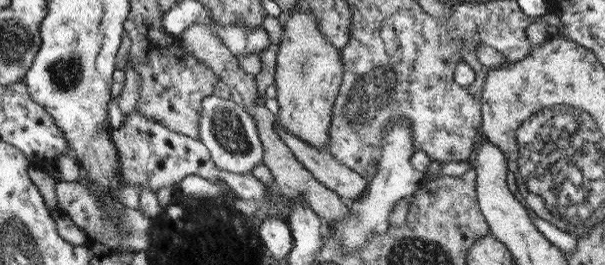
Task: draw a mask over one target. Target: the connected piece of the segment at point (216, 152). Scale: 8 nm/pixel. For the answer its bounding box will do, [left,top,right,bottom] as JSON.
[200,93,263,173]

